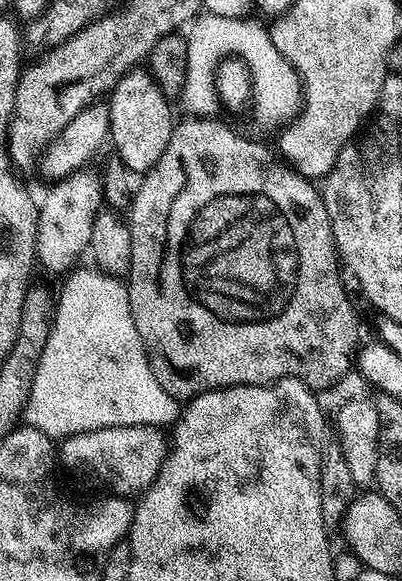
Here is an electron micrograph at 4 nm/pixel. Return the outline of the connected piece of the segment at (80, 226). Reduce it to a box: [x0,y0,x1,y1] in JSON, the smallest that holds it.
[36,171,102,274]

